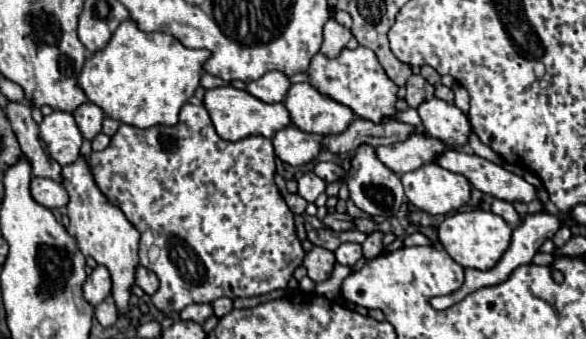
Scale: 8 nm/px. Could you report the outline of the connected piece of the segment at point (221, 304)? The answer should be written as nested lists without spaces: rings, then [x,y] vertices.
[[[219,297],[211,305],[213,305],[213,311],[215,311],[215,317],[223,317],[233,309],[233,301],[227,299],[227,297]]]

